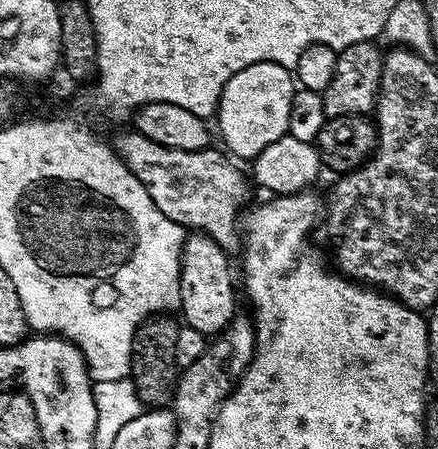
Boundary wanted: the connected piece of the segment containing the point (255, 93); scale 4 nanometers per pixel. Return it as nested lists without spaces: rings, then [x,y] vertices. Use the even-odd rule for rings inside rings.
[[[260,61],[256,65],[248,65],[248,69],[240,69],[240,73],[224,85],[216,112],[218,131],[226,142],[225,150],[231,156],[239,155],[234,156],[239,160],[252,161],[264,153],[272,141],[284,138],[288,133],[288,113],[292,109],[295,90],[296,79],[287,64]]]

